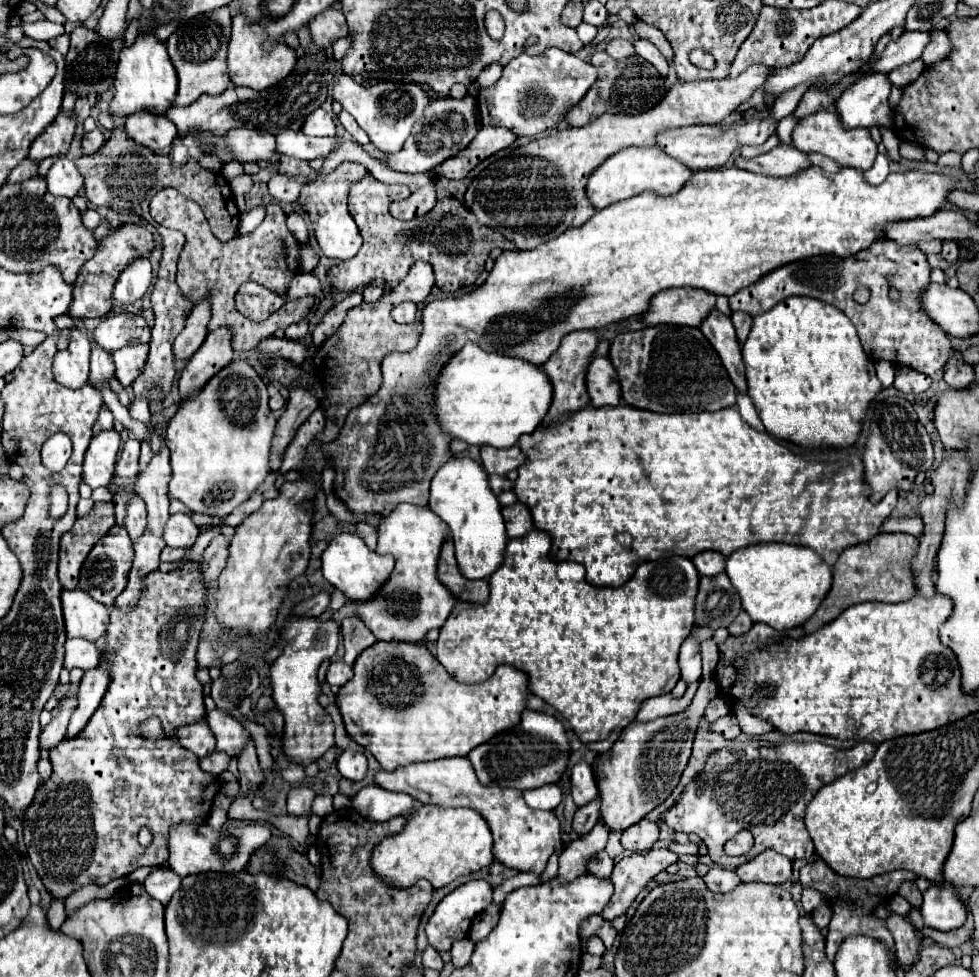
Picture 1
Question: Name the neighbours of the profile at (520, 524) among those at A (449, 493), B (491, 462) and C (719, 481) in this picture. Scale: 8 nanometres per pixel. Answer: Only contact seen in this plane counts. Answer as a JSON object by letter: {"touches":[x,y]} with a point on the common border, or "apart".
{"A":{"touches":[504,522]},"B":"apart","C":{"touches":[530,512]}}

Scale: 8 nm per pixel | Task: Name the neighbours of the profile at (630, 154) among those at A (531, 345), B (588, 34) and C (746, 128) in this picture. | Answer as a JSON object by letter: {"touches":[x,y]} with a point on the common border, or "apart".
{"A":{"touches":[649,192]},"B":"apart","C":{"touches":[673,157]}}

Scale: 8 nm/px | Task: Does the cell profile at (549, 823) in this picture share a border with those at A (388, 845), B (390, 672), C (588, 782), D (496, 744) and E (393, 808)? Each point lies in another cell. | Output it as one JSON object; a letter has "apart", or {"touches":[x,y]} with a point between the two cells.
{"A":{"touches":[471,808]},"B":{"touches":[423,760]},"C":"apart","D":{"touches":[490,784]},"E":{"touches":[396,791]}}

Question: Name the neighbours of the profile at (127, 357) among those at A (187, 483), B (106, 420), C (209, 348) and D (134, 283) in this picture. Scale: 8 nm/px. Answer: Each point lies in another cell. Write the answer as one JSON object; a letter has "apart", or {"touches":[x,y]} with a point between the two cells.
{"A":"apart","B":"apart","C":"apart","D":"apart"}

